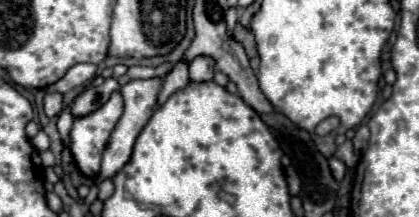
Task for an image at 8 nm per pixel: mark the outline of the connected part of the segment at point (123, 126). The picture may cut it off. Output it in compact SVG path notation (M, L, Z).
M146 78L146 80L130 80L128 84L124 84L120 88L122 96L124 96L124 114L122 118L118 120L112 136L110 136L110 142L106 144L106 150L104 150L104 158L102 158L102 170L100 170L100 176L98 176L98 182L104 180L104 178L112 178L128 160L130 160L130 154L132 154L132 146L134 146L134 140L136 136L140 134L140 130L148 124L150 116L154 114L154 108L158 106L158 92L162 88L162 78Z

